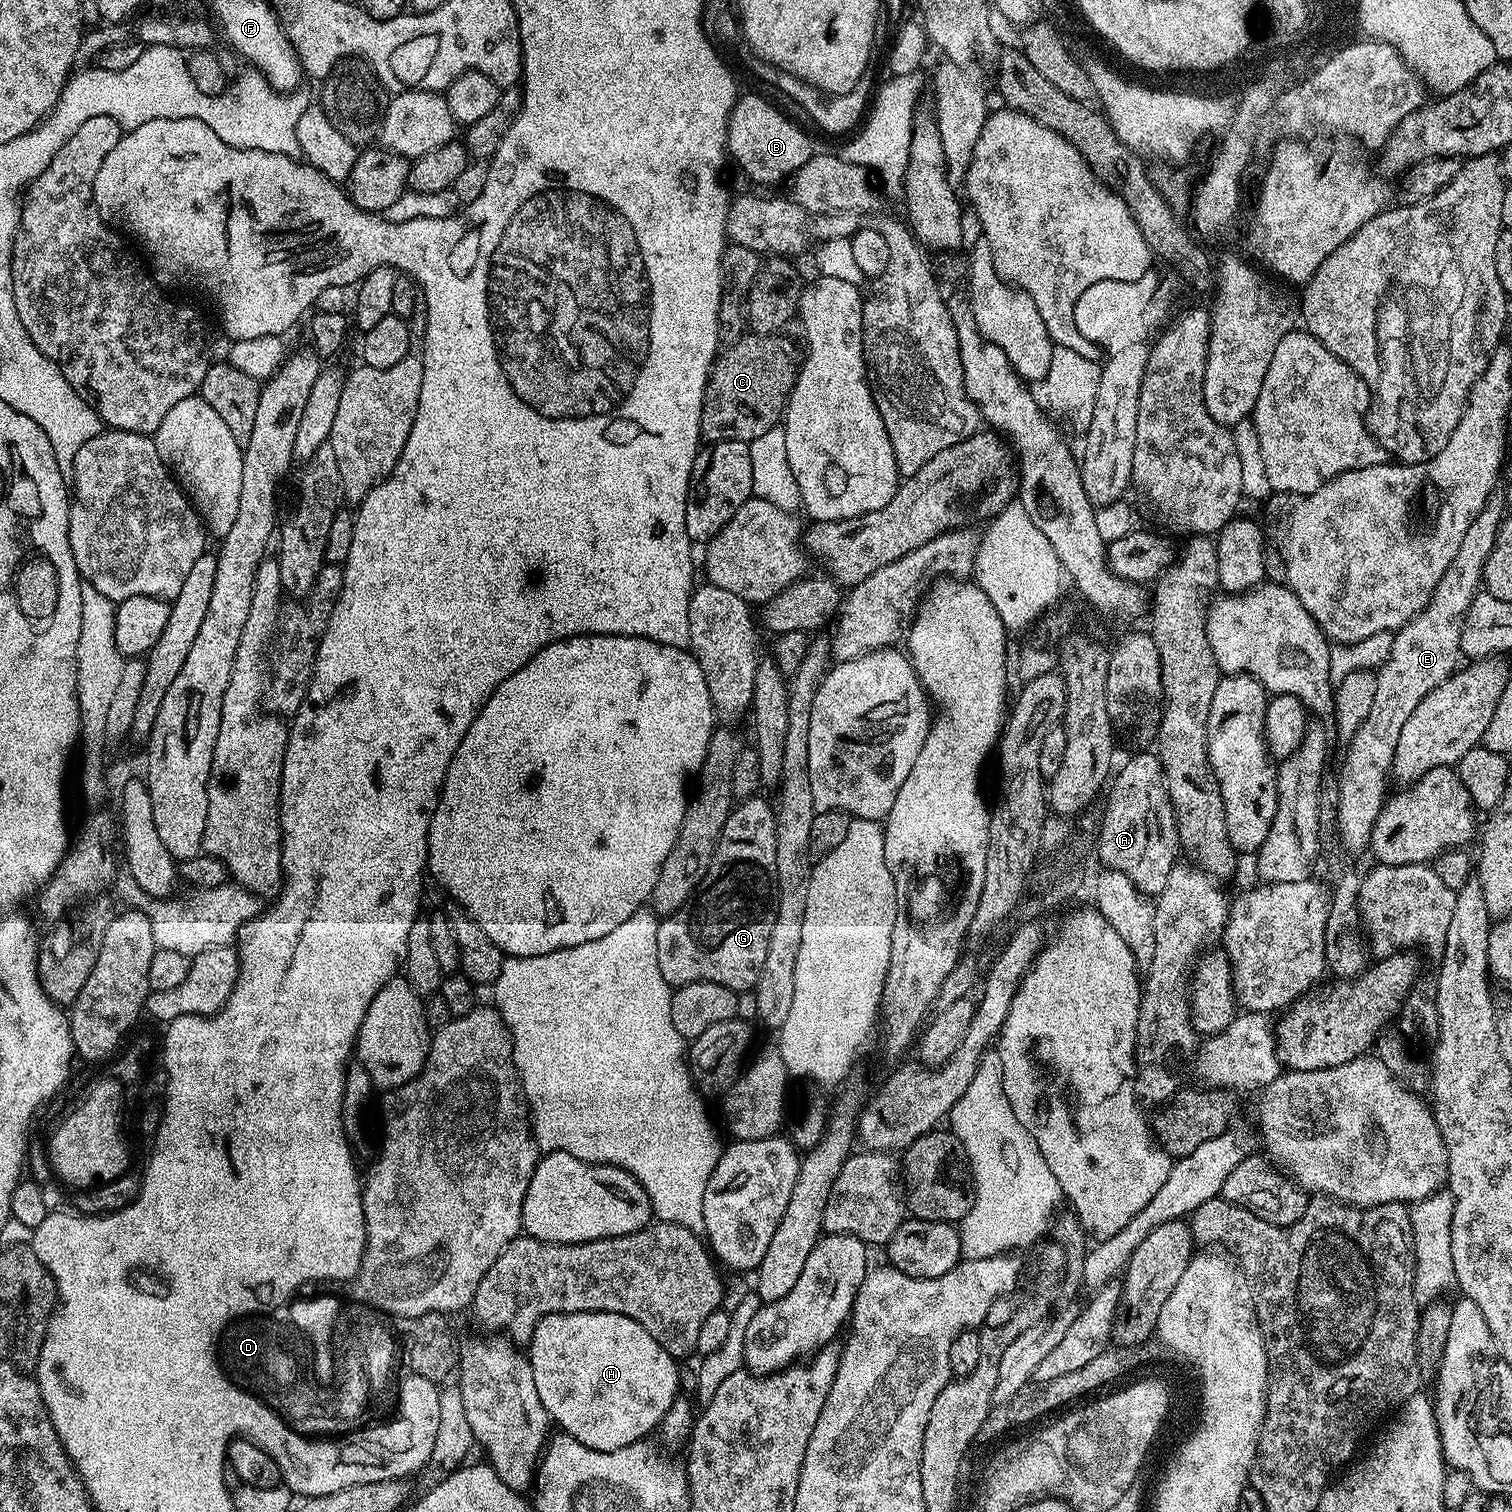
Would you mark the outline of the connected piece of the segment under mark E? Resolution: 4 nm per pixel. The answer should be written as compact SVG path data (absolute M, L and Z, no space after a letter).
M1493 494L1470 522L1454 562L1446 566L1434 594L1428 604L1414 618L1410 618L1401 628L1395 629L1392 645L1388 648L1388 660L1381 663L1376 672L1378 691L1374 694L1374 706L1366 714L1366 722L1347 741L1348 753L1338 769L1338 816L1336 836L1352 852L1360 852L1369 847L1374 822L1384 809L1386 791L1384 779L1389 779L1392 771L1394 750L1398 746L1398 734L1406 726L1406 718L1414 714L1418 702L1430 694L1446 678L1457 671L1462 660L1460 639L1464 615L1468 613L1477 592L1481 591L1484 579L1484 563L1494 548L1496 531L1506 516L1504 497Z

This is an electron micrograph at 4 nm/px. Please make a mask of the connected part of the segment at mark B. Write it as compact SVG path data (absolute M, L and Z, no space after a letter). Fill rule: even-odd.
M756 92L737 95L736 104L728 119L728 147L727 155L736 159L736 164L756 184L776 184L780 179L790 178L802 166L806 166L808 159L813 156L812 140L791 120L783 116L770 101Z

